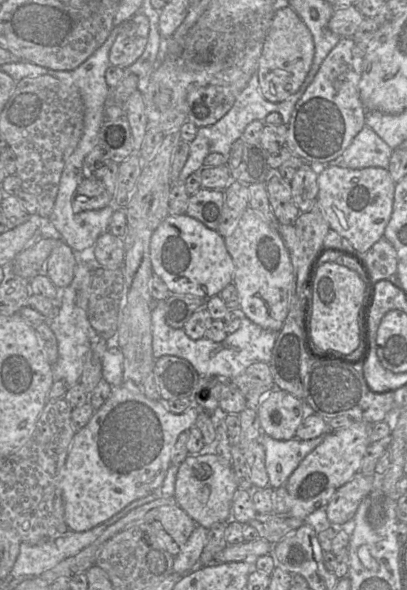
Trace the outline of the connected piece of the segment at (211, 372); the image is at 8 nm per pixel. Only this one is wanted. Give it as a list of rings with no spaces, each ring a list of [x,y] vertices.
[[[155,302],[151,311],[152,351],[155,359],[170,355],[189,361],[200,376],[211,376],[218,379],[233,379],[240,376],[254,363],[269,363],[277,332],[265,330],[247,318],[240,327],[228,334],[222,342],[208,339],[193,340],[183,329],[174,329],[166,324],[165,303]]]

